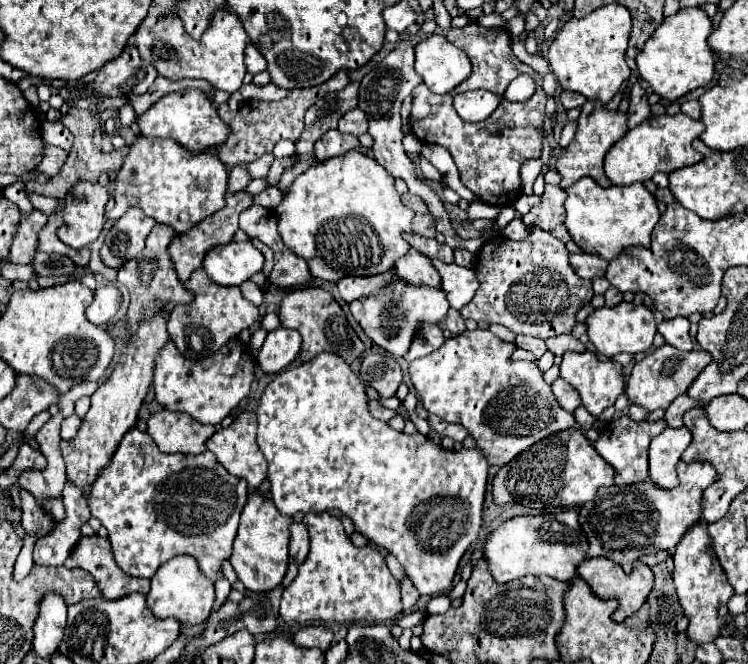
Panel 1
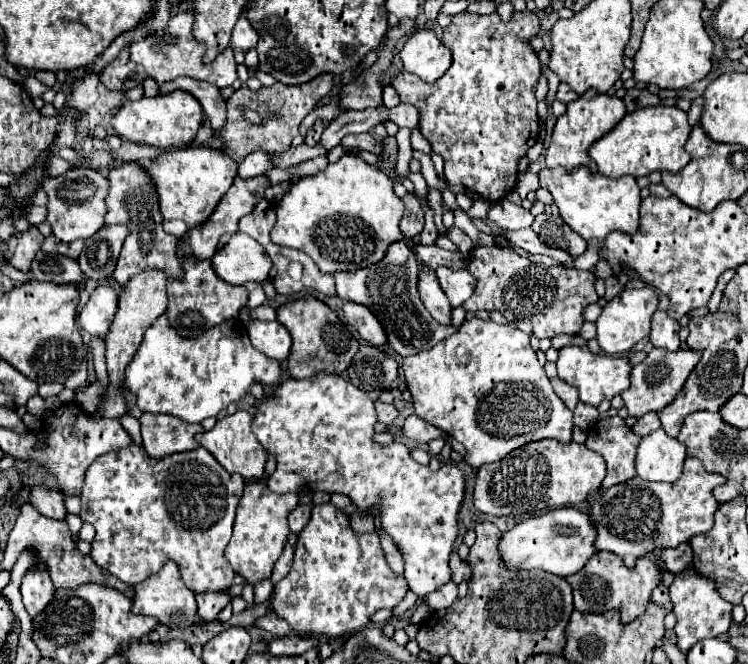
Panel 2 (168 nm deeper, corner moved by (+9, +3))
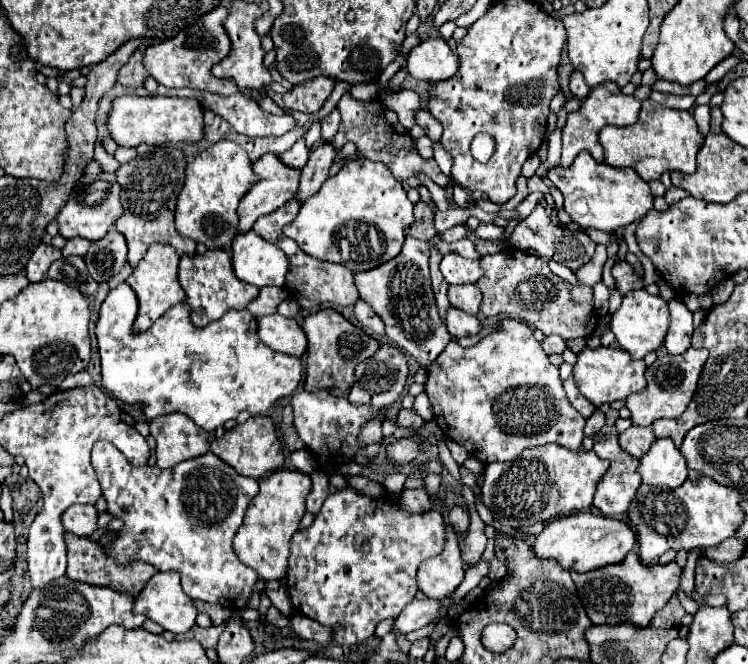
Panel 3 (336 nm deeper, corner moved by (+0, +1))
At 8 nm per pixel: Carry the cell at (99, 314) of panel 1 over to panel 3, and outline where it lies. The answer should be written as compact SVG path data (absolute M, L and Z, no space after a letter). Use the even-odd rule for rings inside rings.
M127 283L111 289L101 303L95 335L101 355L103 387L123 403L141 403L147 419L181 411L201 429L215 431L225 421L235 419L239 411L245 409L251 415L265 413L277 399L297 389L301 381L301 361L297 357L283 355L265 347L257 337L257 319L247 309L229 311L221 321L197 329L189 321L189 307L185 303L179 303L171 307L163 317L159 317L157 325L153 327L153 335L149 331L133 335L131 327L135 321L135 299L137 297Z

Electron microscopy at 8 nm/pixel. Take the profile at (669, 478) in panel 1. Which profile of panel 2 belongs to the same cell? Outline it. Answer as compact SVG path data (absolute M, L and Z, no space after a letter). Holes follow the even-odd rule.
M662 429L646 435L638 445L636 471L644 481L678 481L682 475L682 463L686 459L686 447L676 439L664 435Z

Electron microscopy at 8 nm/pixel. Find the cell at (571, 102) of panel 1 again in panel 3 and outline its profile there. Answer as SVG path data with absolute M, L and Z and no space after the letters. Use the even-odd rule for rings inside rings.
M573 71L569 89L571 89L571 93L573 93L577 99L581 99L581 101L589 95L589 87L587 87L587 83L585 83L585 79L583 79L583 75L581 75L579 71Z

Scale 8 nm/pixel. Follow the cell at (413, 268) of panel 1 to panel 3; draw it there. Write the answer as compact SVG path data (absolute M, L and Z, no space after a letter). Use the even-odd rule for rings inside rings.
M449 307L445 313L445 321L447 321L447 331L459 339L459 337L469 337L469 335L477 335L481 331L481 323L475 315L463 313L461 309L453 309Z

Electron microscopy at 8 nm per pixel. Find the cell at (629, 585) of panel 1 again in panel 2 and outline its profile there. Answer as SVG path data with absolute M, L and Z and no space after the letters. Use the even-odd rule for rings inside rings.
M598 551L582 567L582 571L578 571L566 579L574 591L576 611L604 613L608 609L618 609L622 615L622 623L632 623L636 617L640 617L646 611L646 605L650 603L652 591L660 583L660 569L658 569L656 561L652 561L648 557L640 557L636 563L638 565L634 569L628 569L624 565L622 557L618 557L610 551Z

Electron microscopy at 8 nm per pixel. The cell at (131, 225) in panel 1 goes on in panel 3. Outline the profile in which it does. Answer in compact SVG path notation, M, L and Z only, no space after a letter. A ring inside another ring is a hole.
M111 227L103 239L93 241L85 255L85 263L97 283L107 283L127 263L127 241L123 233Z

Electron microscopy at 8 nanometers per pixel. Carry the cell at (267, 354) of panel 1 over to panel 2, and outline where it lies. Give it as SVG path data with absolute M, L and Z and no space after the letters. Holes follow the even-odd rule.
M250 321L248 337L258 351L272 359L284 361L290 355L292 337L288 329L278 321Z

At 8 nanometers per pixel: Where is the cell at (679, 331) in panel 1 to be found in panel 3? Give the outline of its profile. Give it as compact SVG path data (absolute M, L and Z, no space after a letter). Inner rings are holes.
M671 299L669 305L669 331L665 337L665 347L671 355L681 355L691 347L693 335L693 313L685 307L685 303Z

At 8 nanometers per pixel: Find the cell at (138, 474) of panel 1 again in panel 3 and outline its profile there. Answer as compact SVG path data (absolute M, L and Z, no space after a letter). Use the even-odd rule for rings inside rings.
M99 441L93 445L91 463L99 477L101 493L107 501L107 513L123 521L123 527L117 531L115 539L103 545L107 557L111 557L117 565L131 565L135 561L145 561L159 571L171 571L171 569L179 571L183 591L191 599L219 603L231 611L247 607L251 589L259 577L251 567L239 563L231 547L231 541L243 523L251 499L259 493L259 483L255 479L239 475L211 451L195 459L181 461L171 469L159 469L149 465L135 467L123 457L123 453L119 453L115 445Z

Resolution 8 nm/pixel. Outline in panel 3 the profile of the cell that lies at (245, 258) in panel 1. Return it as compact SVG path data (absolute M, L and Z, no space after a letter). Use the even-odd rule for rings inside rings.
M255 231L237 235L231 245L231 255L237 279L255 287L281 287L285 283L285 273L289 267L287 257L277 245L261 239Z

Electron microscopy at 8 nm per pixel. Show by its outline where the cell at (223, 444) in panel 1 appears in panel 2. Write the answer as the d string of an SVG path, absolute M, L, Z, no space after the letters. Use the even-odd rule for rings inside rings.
M236 411L234 415L226 415L224 419L216 421L214 429L204 431L200 445L208 449L228 473L238 473L246 481L258 481L264 477L264 465L266 465L268 453L264 451L260 441L254 437L250 425L252 425L252 415L248 411Z

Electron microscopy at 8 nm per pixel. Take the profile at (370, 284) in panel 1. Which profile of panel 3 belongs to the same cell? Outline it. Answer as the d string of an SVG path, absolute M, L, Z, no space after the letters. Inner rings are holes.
M407 237L395 261L387 261L387 265L379 265L379 269L355 275L359 299L367 301L367 305L371 305L375 313L379 313L379 317L387 327L387 337L401 351L415 357L421 363L421 367L435 361L437 355L451 341L451 335L445 329L445 323L435 305L427 261L429 261L429 243Z

